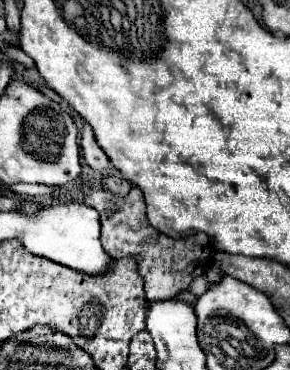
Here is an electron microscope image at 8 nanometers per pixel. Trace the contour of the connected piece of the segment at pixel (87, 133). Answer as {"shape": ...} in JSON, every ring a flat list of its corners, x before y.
{"shape":[[84,123,82,127,82,139,80,139,80,147,82,147,82,155,84,155,84,161,98,173,110,173,110,159,106,157,106,153,100,149,100,145,96,143,94,139,94,133,92,133,92,127,88,123]]}

